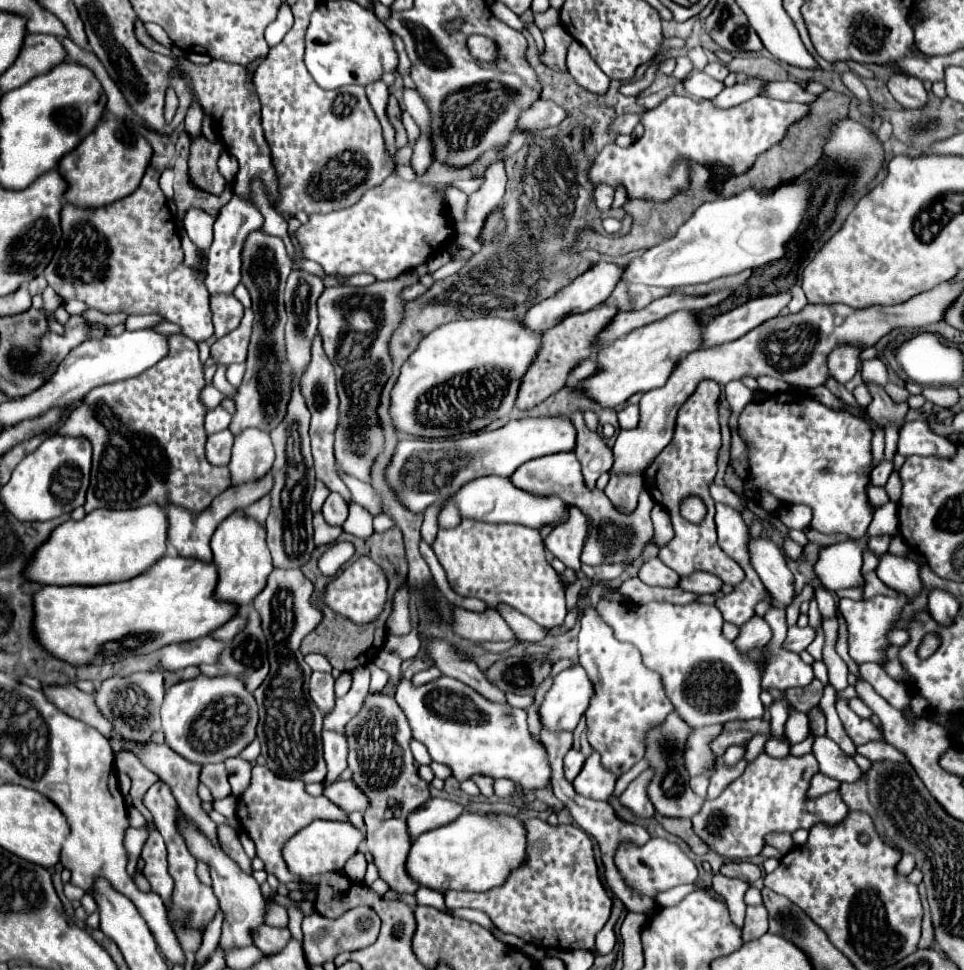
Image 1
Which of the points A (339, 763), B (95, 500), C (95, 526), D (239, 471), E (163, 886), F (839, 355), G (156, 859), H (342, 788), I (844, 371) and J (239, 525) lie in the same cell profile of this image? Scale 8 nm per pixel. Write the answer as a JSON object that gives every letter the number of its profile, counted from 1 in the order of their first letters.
{"A":1,"B":2,"C":3,"D":4,"E":5,"F":6,"G":5,"H":7,"I":6,"J":8}

